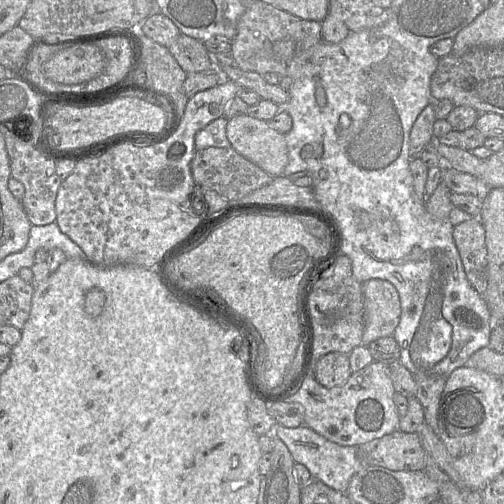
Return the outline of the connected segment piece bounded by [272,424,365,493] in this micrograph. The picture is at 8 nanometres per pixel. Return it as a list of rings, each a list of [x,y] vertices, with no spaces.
[[[277,424],[272,435],[286,445],[295,463],[303,464],[309,470],[312,480],[318,480],[338,492],[346,493],[351,478],[365,467],[359,459],[357,447],[329,441],[305,424],[295,428]]]

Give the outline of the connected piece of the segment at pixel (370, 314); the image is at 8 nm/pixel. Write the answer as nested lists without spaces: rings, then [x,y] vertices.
[[[370,279],[362,283],[364,331],[361,345],[392,336],[400,321],[401,305],[396,288],[388,281]]]

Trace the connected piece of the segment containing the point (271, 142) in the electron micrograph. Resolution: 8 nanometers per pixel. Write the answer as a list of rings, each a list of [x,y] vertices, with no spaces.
[[[247,114],[235,116],[227,121],[226,135],[231,147],[272,177],[281,176],[288,163],[288,149],[285,134],[271,128],[267,121]]]

